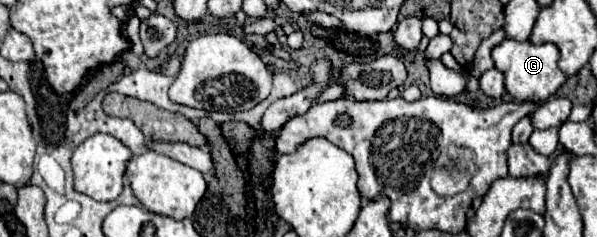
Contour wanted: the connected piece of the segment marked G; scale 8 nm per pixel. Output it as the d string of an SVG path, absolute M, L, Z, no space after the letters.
M504 39L498 47L492 51L492 59L496 63L496 69L504 73L506 81L504 87L506 91L516 99L516 101L532 101L532 103L542 103L550 95L554 95L566 81L566 75L558 69L558 49L552 43L544 45L532 45L530 41L512 41Z

